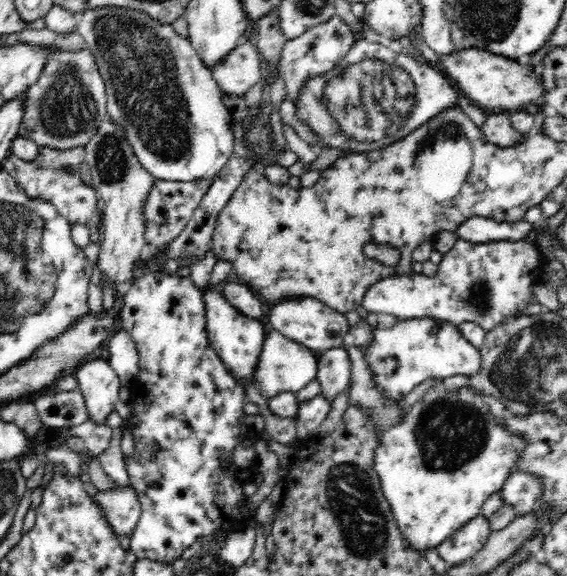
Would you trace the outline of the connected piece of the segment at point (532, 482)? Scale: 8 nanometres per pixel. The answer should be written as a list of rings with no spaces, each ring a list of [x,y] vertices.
[[[512,472],[506,482],[502,484],[500,490],[503,506],[512,506],[516,518],[531,514],[537,506],[538,496],[540,496],[540,481],[534,475]]]

